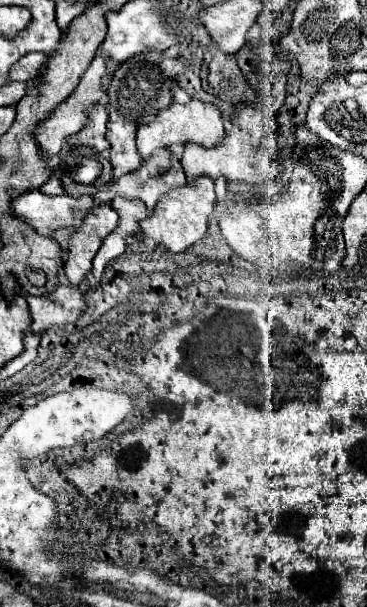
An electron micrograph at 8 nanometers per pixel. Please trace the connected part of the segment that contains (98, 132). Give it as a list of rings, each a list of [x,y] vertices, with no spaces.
[[[104,103],[94,105],[88,115],[90,115],[88,125],[82,131],[78,131],[76,135],[72,135],[68,139],[68,145],[74,147],[74,149],[80,149],[80,147],[92,147],[96,151],[108,149],[108,139],[106,139],[108,111],[106,111]]]

